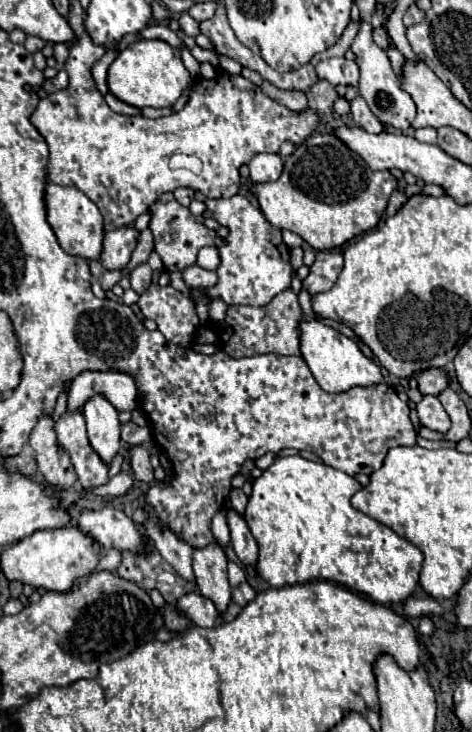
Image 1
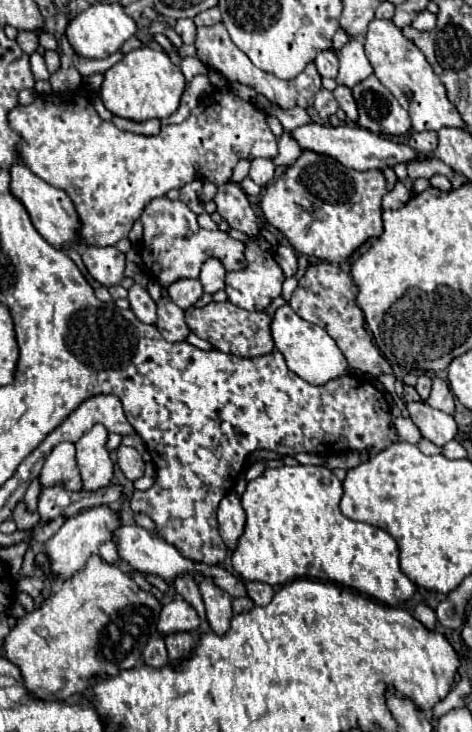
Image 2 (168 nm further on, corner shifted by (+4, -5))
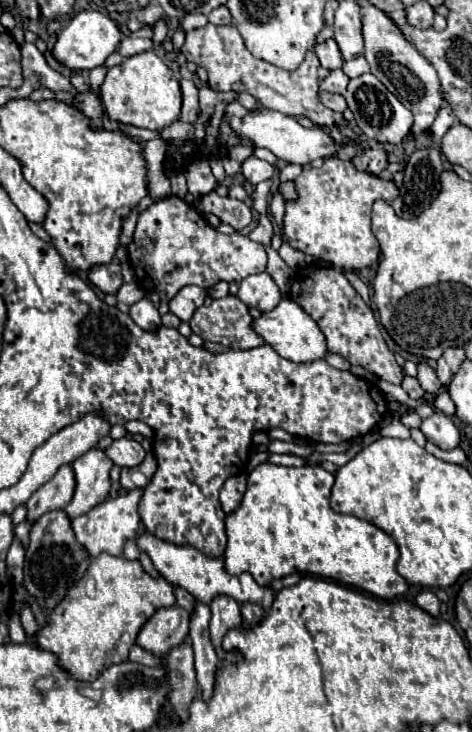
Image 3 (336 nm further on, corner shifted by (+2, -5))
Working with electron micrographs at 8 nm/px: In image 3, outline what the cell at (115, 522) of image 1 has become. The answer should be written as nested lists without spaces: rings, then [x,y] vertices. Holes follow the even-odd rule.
[[[150,532],[138,534],[136,546],[140,552],[146,552],[150,556],[150,560],[152,560],[154,568],[160,572],[160,576],[164,576],[170,584],[188,590],[194,598],[198,598],[204,604],[210,604],[212,598],[218,594],[226,594],[226,596],[232,596],[238,604],[254,602],[254,604],[260,604],[264,610],[268,610],[268,606],[272,606],[274,592],[270,588],[258,586],[256,580],[248,572],[238,574],[238,576],[228,574],[226,566],[220,558],[208,558],[208,556],[200,554],[200,550],[196,550],[194,546],[176,546],[172,542],[156,538]]]

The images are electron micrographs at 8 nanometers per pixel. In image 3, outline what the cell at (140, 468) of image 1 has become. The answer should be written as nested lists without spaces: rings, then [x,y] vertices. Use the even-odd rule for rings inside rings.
[[[130,438],[114,440],[106,448],[106,454],[114,464],[118,464],[122,468],[136,468],[144,462],[144,456],[146,456],[144,448],[136,440],[130,440]]]

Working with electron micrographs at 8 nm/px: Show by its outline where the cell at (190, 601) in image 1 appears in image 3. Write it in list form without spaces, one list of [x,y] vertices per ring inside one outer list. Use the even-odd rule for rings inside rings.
[[[168,606],[156,610],[156,614],[140,630],[136,644],[144,650],[164,658],[170,648],[182,644],[188,636],[190,612],[180,606]]]

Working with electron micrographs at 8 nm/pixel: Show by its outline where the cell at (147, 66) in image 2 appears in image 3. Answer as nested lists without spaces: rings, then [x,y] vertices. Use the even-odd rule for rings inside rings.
[[[154,50],[130,56],[126,58],[126,62],[110,68],[106,72],[100,90],[104,108],[112,120],[126,122],[136,128],[160,130],[180,118],[180,108],[182,108],[180,82],[174,78],[174,72]]]

